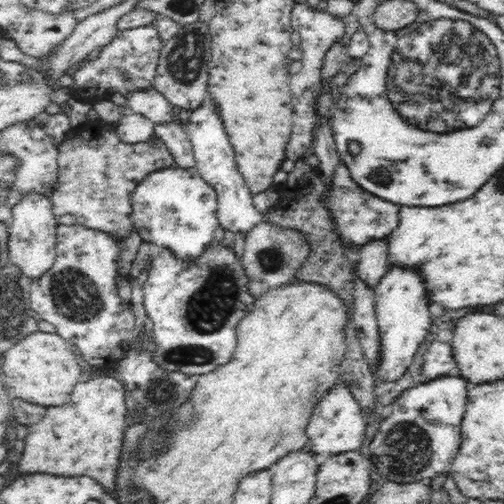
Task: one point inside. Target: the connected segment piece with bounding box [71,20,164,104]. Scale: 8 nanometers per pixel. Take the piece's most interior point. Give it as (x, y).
(127, 64)

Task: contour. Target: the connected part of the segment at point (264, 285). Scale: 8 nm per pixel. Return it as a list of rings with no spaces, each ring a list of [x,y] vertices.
[[[262,220],[247,232],[243,255],[240,259],[249,280],[248,291],[252,297],[261,296],[273,287],[287,285],[294,279],[296,271],[307,259],[309,253],[305,236],[306,234],[299,230],[282,228]]]

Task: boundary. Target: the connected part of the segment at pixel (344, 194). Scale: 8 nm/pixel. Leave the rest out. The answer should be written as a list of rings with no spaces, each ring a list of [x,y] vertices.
[[[342,162],[336,167],[333,177],[331,178],[331,187],[322,190],[323,205],[329,210],[331,220],[335,223],[335,231],[341,241],[341,244],[349,244],[349,246],[362,247],[368,244],[370,240],[378,240],[378,238],[387,237],[397,226],[399,221],[399,205],[389,203],[382,198],[364,190],[359,184],[352,180],[348,167]]]

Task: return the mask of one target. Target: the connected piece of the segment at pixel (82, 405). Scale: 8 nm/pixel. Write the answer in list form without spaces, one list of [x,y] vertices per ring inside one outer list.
[[[109,374],[76,383],[67,403],[47,407],[41,420],[29,427],[18,470],[22,474],[64,474],[68,478],[83,474],[94,478],[104,490],[114,491],[124,430],[130,421],[124,386],[117,375]]]

